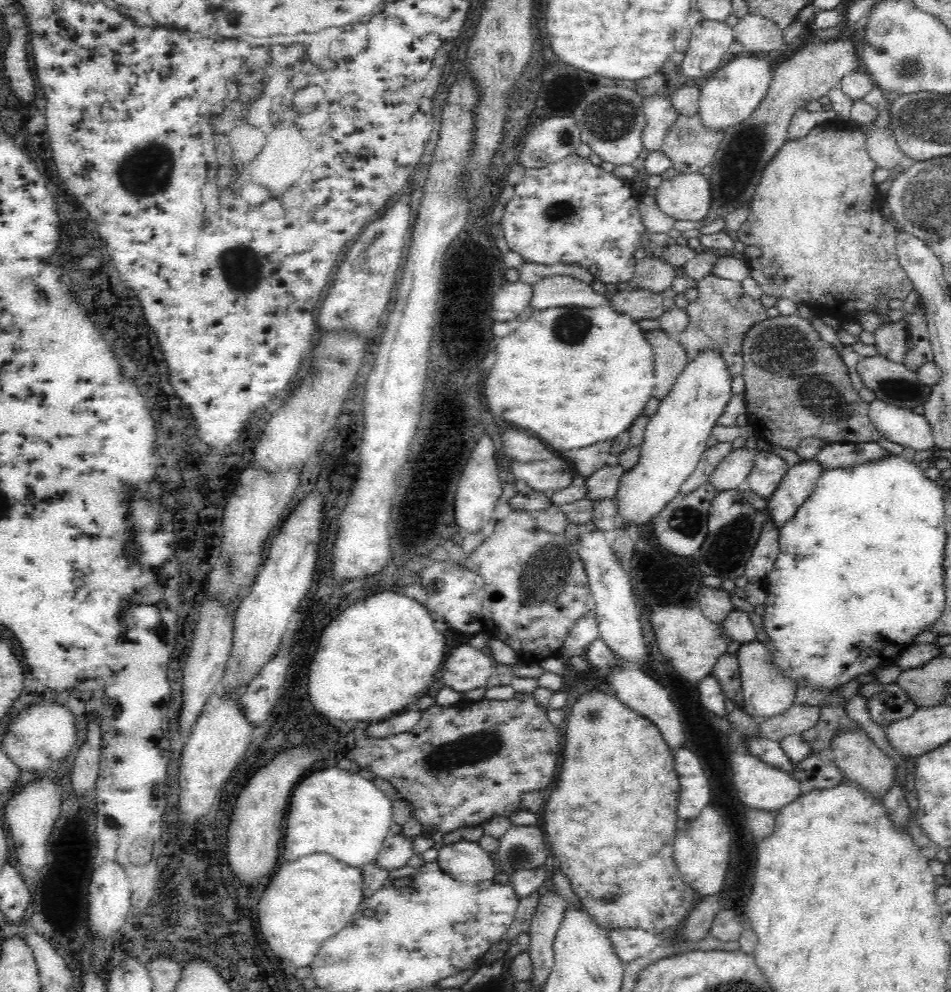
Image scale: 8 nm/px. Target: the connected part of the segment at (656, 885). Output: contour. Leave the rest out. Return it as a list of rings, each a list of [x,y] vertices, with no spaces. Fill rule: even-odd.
[[[586,691],[582,693],[574,702],[567,720],[562,770],[558,774],[556,788],[552,788],[546,799],[544,812],[542,812],[544,832],[546,832],[546,838],[549,847],[551,847],[550,850],[560,862],[562,873],[566,874],[568,880],[570,880],[569,884],[578,899],[580,899],[585,912],[603,930],[641,928],[646,932],[659,936],[664,932],[664,928],[676,928],[676,926],[681,928],[688,913],[694,909],[699,897],[691,886],[688,886],[680,877],[672,856],[672,844],[674,844],[674,836],[676,836],[676,821],[679,819],[676,815],[676,806],[680,792],[678,773],[674,768],[673,750],[668,748],[665,740],[662,740],[662,733],[658,730],[658,727],[645,716],[622,704],[617,699],[615,691],[608,691],[607,693],[603,691]]]

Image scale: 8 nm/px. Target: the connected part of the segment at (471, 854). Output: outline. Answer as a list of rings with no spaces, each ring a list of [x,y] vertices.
[[[456,842],[438,850],[438,865],[454,880],[480,882],[496,874],[492,854],[484,851],[478,842]]]

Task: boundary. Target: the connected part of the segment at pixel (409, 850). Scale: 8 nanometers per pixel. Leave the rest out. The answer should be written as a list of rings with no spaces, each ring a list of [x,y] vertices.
[[[404,834],[388,836],[383,841],[382,849],[376,858],[376,867],[380,867],[388,873],[403,868],[416,852],[413,850],[413,840]]]

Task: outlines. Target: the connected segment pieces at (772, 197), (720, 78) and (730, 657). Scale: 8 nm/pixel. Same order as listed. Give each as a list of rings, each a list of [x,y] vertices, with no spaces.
[[[838,118],[824,121],[824,124],[818,124],[801,139],[786,139],[785,143],[776,152],[776,156],[768,162],[763,170],[760,182],[756,186],[756,192],[750,202],[749,217],[741,224],[736,237],[748,246],[757,246],[762,251],[762,256],[758,260],[749,260],[746,262],[750,268],[750,276],[757,280],[764,294],[774,296],[777,299],[786,298],[796,304],[804,304],[816,311],[819,316],[831,316],[842,323],[848,320],[856,319],[864,313],[873,313],[872,306],[877,305],[879,296],[891,298],[900,298],[904,300],[913,289],[912,281],[902,269],[896,255],[896,234],[894,227],[880,215],[880,204],[876,204],[876,194],[878,194],[878,185],[872,178],[873,171],[878,168],[870,159],[869,152],[866,150],[866,135],[858,128],[854,128],[851,123],[846,123]]]
[[[766,53],[738,54],[726,58],[725,62],[706,77],[699,94],[698,113],[702,126],[708,130],[726,130],[732,124],[744,122],[760,106],[760,102],[772,82],[770,61]]]
[[[722,653],[716,664],[713,666],[712,676],[715,676],[723,691],[725,698],[734,701],[743,709],[743,690],[740,680],[740,665],[738,664],[737,653]]]

